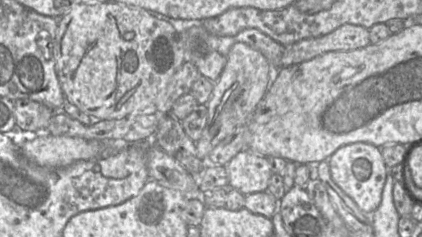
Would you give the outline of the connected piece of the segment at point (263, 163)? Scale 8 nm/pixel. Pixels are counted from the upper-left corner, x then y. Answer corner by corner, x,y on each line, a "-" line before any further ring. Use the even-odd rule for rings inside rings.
250,150
239,152
225,166
228,174
228,187
249,195
267,191
273,175
268,157

